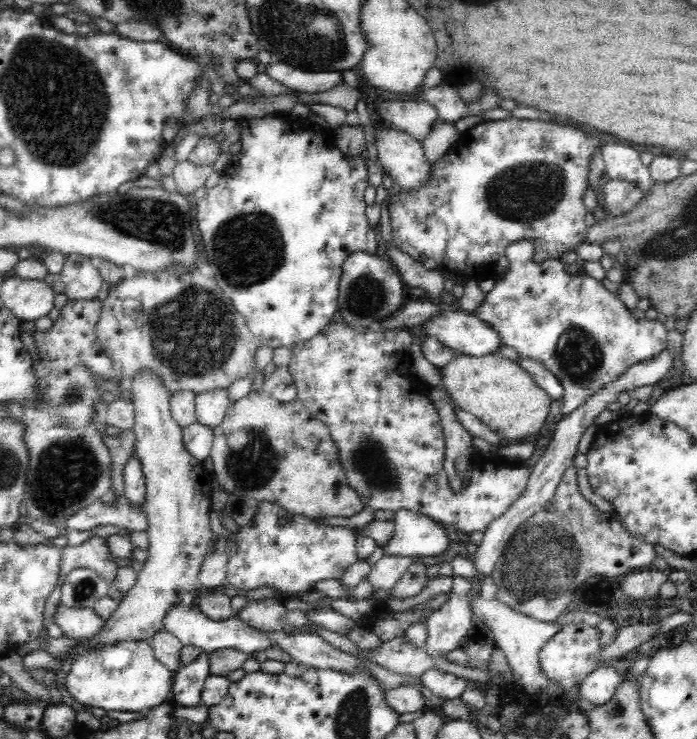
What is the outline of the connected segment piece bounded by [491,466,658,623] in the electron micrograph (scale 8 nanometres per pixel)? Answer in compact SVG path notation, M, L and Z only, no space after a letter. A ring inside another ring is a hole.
M570 466L556 487L552 509L544 507L522 523L515 530L504 553L498 557L491 572L497 584L495 597L527 617L553 623L566 609L574 590L587 578L596 575L608 575L610 578L628 575L654 562L657 556L653 546L638 538L634 539L612 514L600 511L596 505L584 499L577 484L576 466Z

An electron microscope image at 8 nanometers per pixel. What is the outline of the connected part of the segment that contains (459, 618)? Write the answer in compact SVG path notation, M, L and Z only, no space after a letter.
M453 574L446 604L427 618L423 647L426 655L445 658L445 654L459 648L462 637L468 639L467 632L474 621L468 605L468 594L478 588L481 588L478 580L468 580Z

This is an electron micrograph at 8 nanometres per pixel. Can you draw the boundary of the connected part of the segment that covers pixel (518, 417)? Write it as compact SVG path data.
M497 352L471 357L455 355L440 369L442 390L456 406L473 414L501 439L502 445L533 440L540 433L550 412L551 399L516 361Z

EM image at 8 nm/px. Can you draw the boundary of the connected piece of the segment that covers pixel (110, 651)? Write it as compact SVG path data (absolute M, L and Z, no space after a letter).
M149 640L122 641L114 646L94 649L75 658L64 682L64 689L80 704L90 708L116 710L116 712L140 712L153 709L166 701L170 694L174 673L154 658Z

